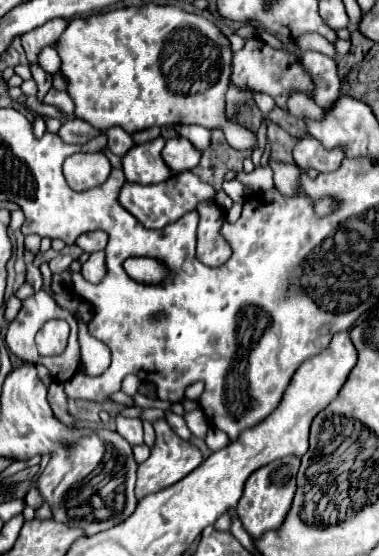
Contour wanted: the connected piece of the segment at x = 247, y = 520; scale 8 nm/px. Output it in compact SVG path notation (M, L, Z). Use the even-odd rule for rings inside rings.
M284 457L284 459L272 461L264 467L260 467L248 479L248 485L244 487L244 493L242 493L240 503L236 507L236 513L252 539L260 539L266 531L280 529L280 525L286 521L286 515L292 507L292 499L296 493L298 467L300 467L298 457Z

